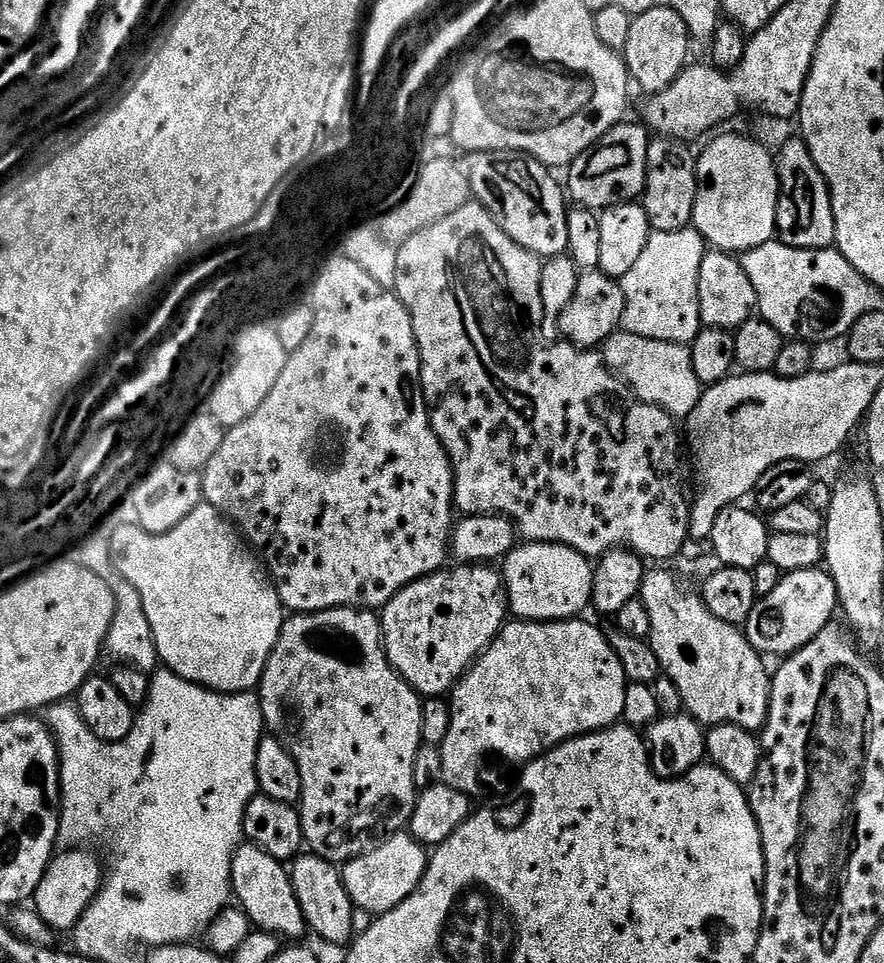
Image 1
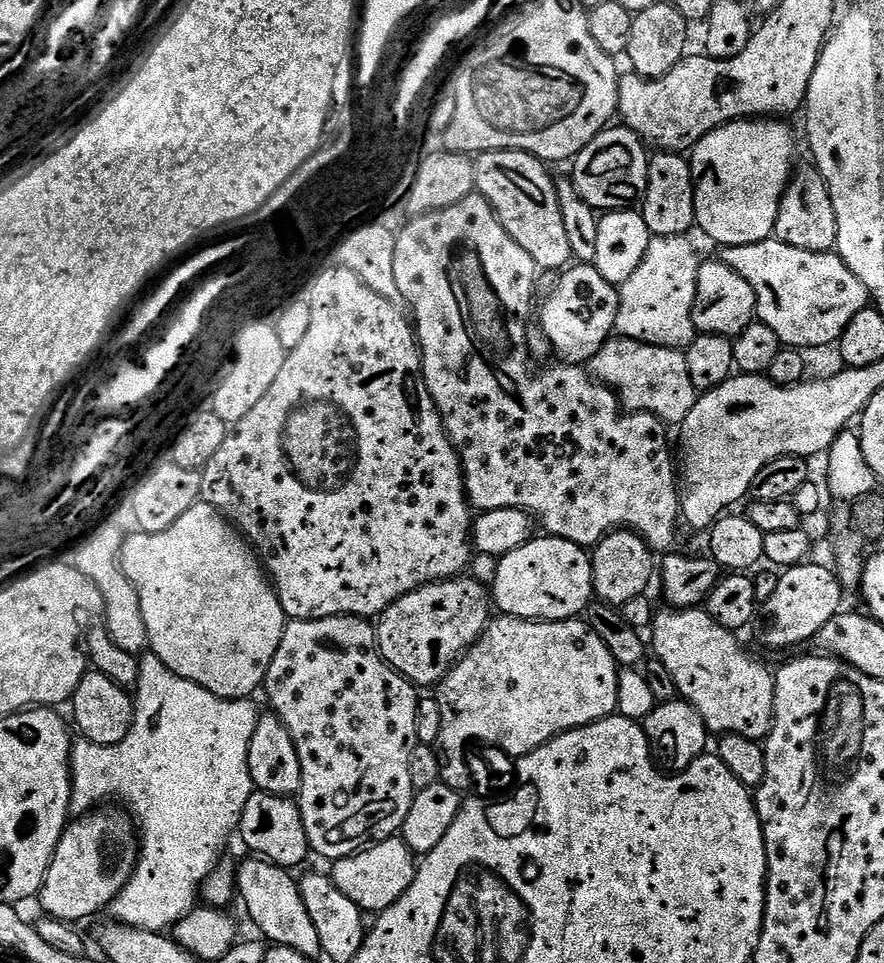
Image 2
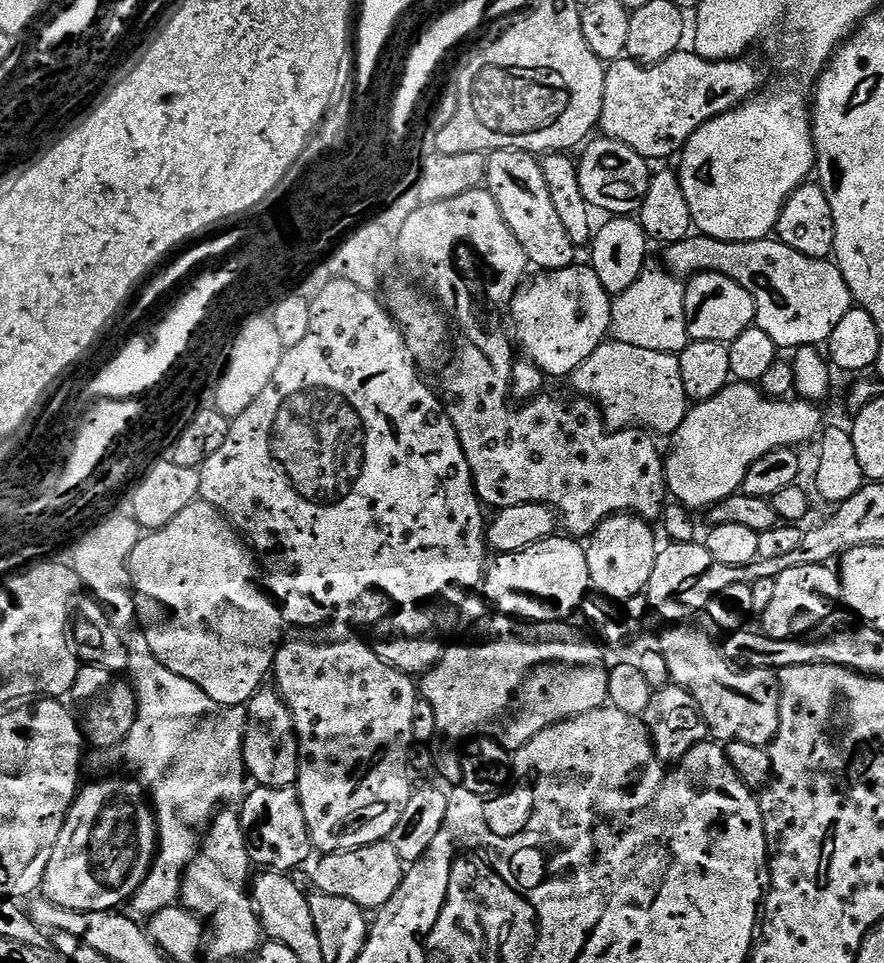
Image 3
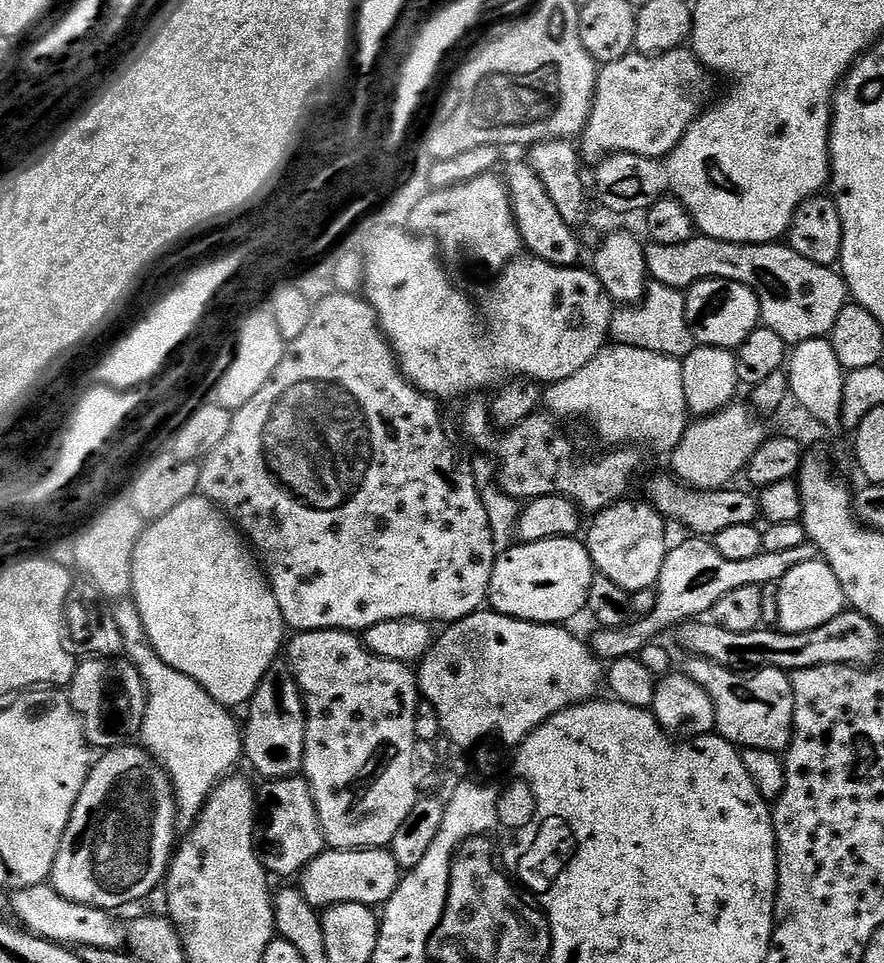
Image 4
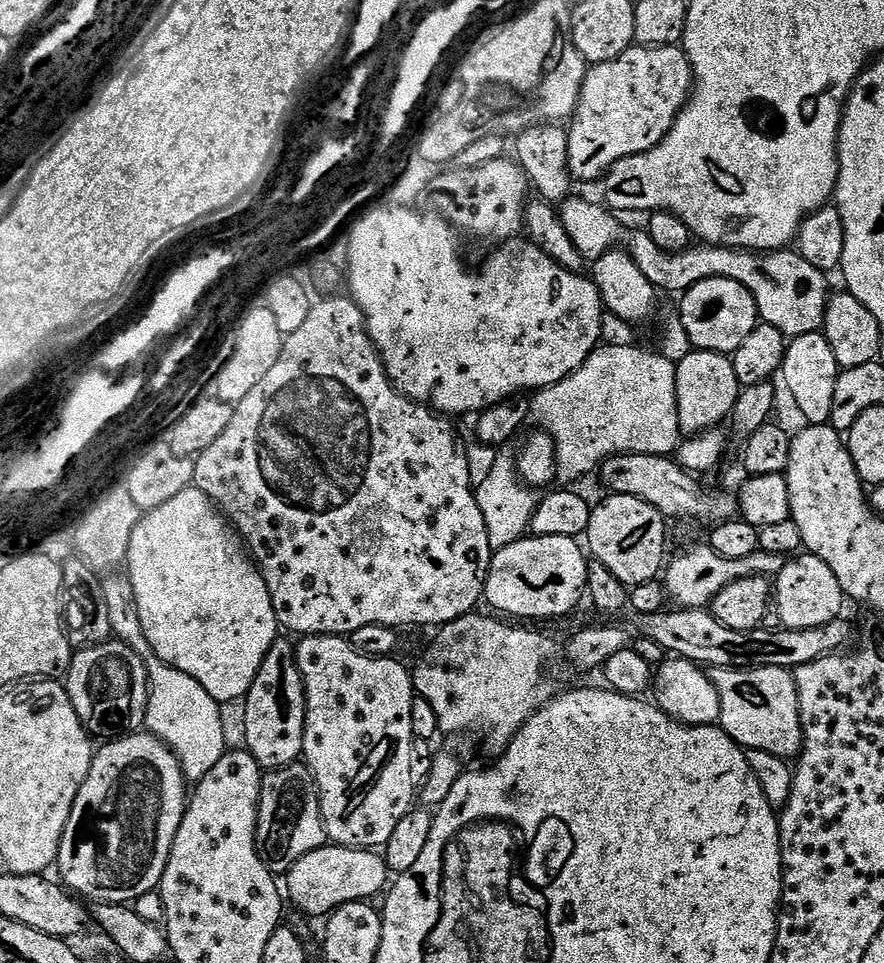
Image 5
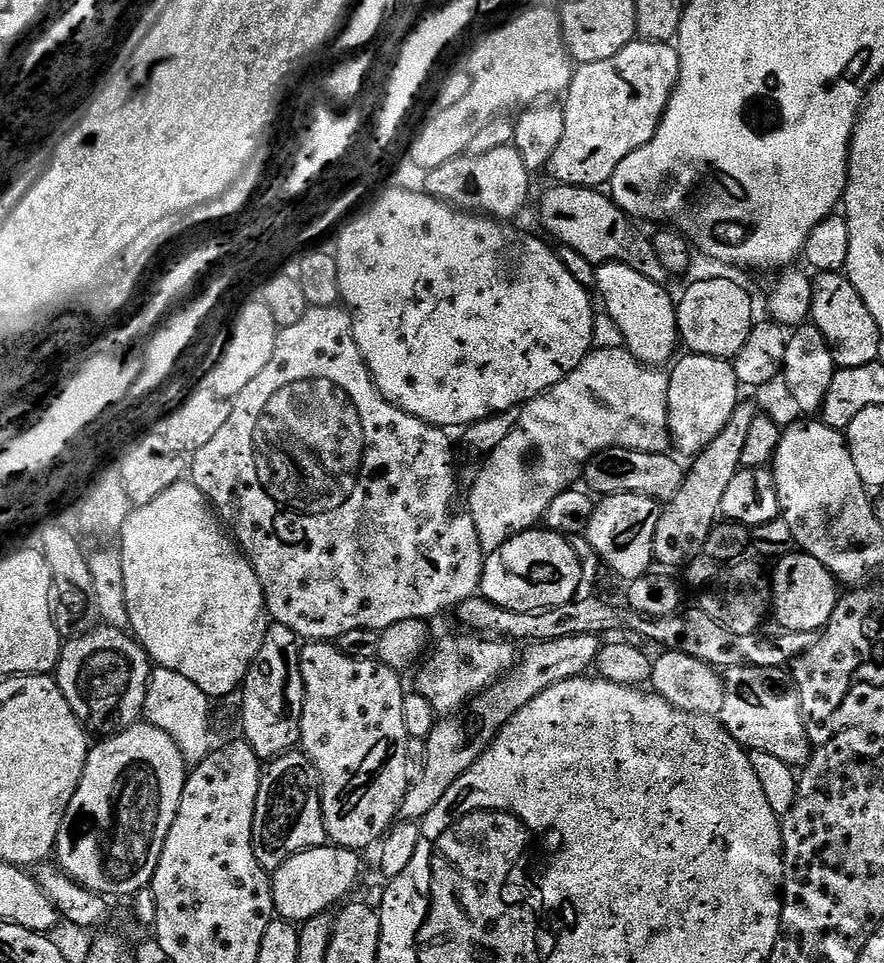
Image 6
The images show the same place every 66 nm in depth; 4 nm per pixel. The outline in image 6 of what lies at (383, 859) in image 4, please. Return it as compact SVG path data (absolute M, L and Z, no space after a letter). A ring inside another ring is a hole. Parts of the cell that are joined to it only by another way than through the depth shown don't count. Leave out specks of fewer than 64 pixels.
M325 846L307 848L279 864L271 873L272 901L276 916L289 922L303 922L325 915L360 880L359 851Z

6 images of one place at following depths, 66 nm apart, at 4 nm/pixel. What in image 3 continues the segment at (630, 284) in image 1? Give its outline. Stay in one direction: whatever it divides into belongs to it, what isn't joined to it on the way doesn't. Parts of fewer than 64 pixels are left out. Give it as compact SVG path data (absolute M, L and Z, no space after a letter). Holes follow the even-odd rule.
M649 267L626 291L613 299L610 334L613 339L658 353L679 355L689 341L685 316L685 283L665 269Z

